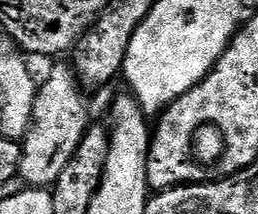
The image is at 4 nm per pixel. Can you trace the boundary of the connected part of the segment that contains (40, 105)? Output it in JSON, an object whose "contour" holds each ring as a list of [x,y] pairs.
{"contour":[[[70,66],[55,67],[47,80],[38,84],[35,104],[31,114],[31,127],[22,140],[23,156],[19,166],[18,178],[24,179],[31,189],[54,188],[61,169],[69,165],[73,153],[81,145],[89,126],[87,120],[87,99],[84,88]]]}

